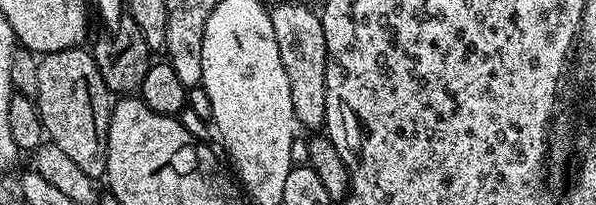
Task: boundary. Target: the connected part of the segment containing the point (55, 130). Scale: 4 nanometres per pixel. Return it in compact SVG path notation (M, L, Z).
M79 47L46 52L40 57L38 76L35 103L48 139L59 146L59 150L63 150L63 154L67 154L67 158L71 158L71 162L83 170L83 174L94 178L104 177L111 93L99 74L92 51Z

